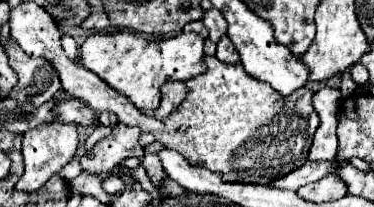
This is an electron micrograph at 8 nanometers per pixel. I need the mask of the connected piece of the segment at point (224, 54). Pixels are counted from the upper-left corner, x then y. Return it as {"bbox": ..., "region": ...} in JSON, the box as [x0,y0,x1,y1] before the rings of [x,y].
{"bbox":[217,35,239,63],"region":[[[223,35],[223,39],[217,43],[217,59],[223,63],[239,63],[239,53],[227,35]]]}

